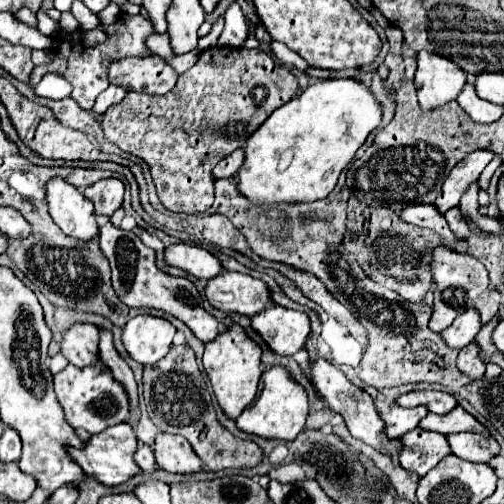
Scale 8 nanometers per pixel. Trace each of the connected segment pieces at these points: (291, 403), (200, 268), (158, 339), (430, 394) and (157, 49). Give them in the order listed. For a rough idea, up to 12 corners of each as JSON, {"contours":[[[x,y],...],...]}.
{"contours":[[[269,367],[255,401],[237,417],[243,433],[293,441],[307,393]],[[187,243],[165,247],[165,265],[197,279],[221,273],[209,251]],[[137,315],[121,335],[131,359],[153,365],[169,353],[175,327]],[[411,391],[399,395],[401,407],[425,405],[431,413],[449,413],[457,407],[443,391]],[[167,32],[150,35],[145,44],[155,55],[175,57]]]}

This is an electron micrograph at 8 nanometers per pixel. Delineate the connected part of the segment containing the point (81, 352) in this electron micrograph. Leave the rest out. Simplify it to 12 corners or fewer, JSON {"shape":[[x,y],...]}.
{"shape":[[73,325],[61,353],[77,367],[99,361],[99,329]]}

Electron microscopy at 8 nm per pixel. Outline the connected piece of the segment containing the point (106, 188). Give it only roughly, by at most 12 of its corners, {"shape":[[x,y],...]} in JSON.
{"shape":[[119,179],[89,185],[83,195],[97,215],[113,215],[125,187]]}

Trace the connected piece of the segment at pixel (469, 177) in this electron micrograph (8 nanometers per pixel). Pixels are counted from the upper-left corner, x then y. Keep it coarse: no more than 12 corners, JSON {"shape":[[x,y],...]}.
{"shape":[[469,153],[453,167],[435,199],[437,211],[457,207],[493,155]]}

